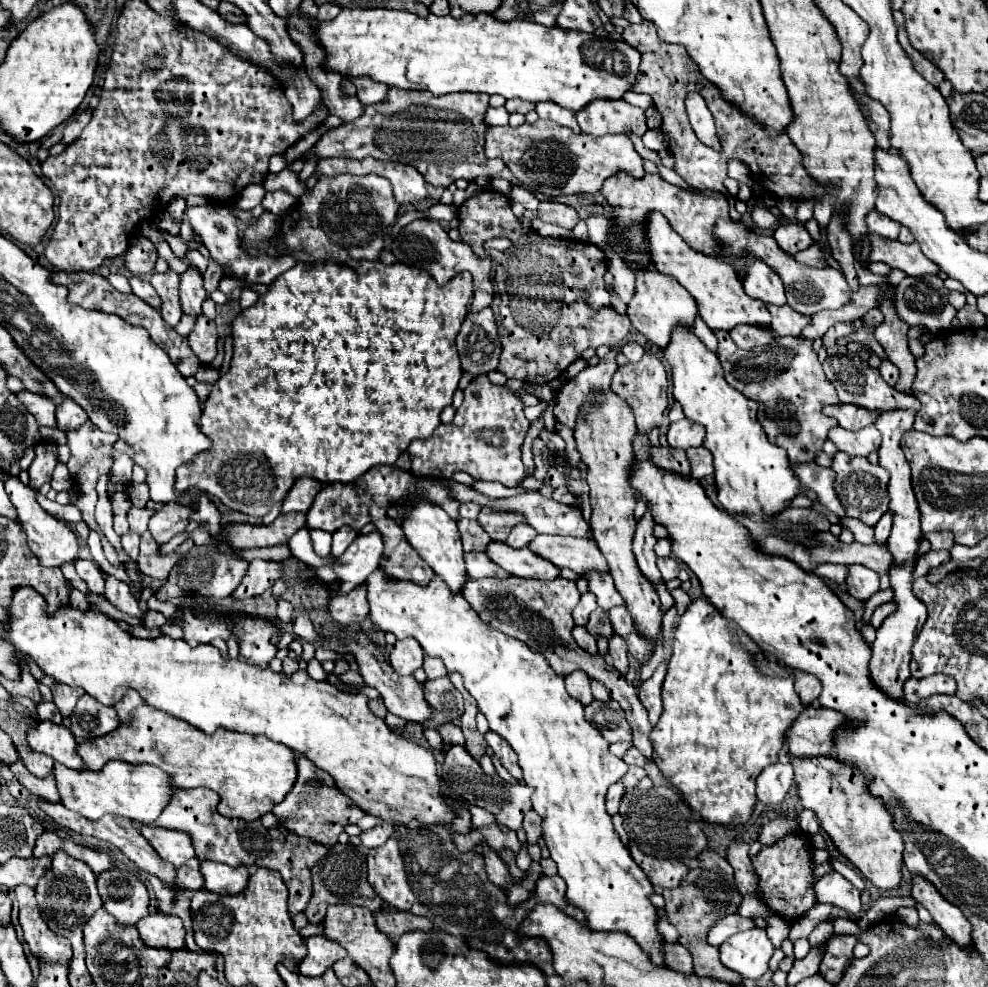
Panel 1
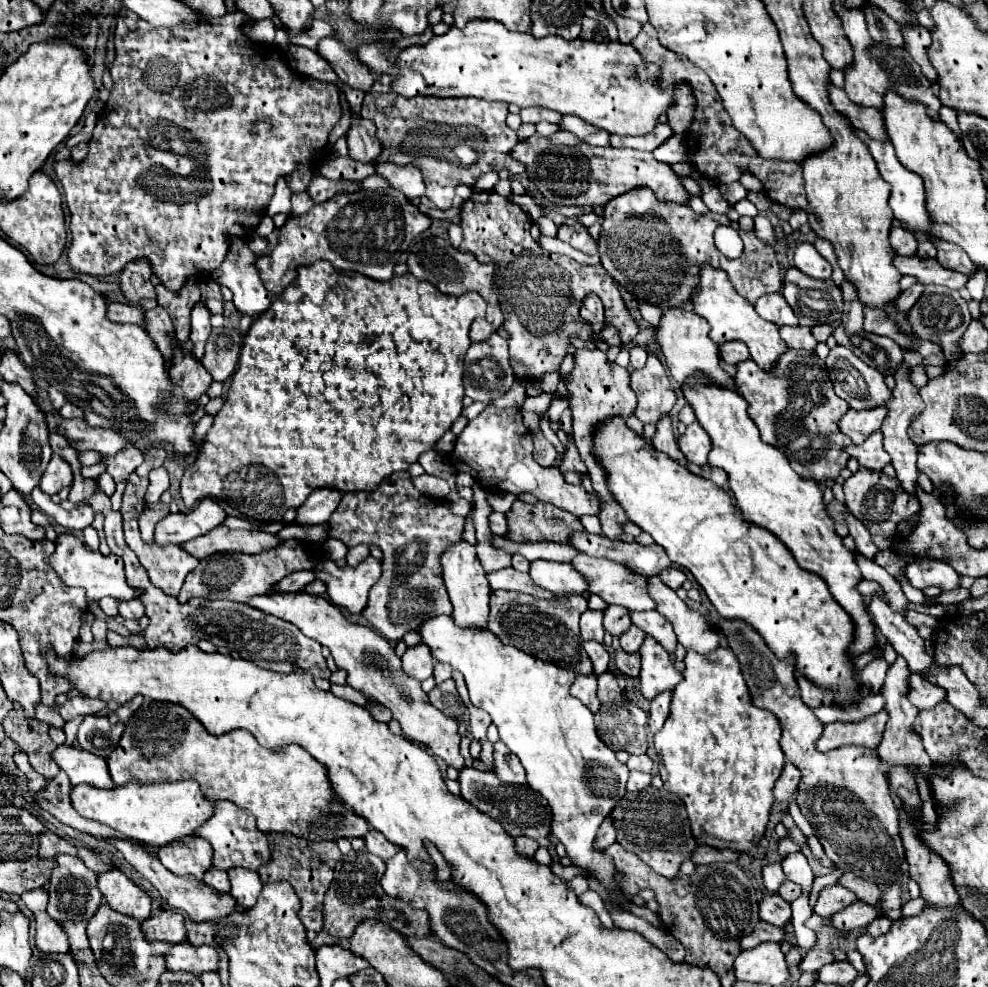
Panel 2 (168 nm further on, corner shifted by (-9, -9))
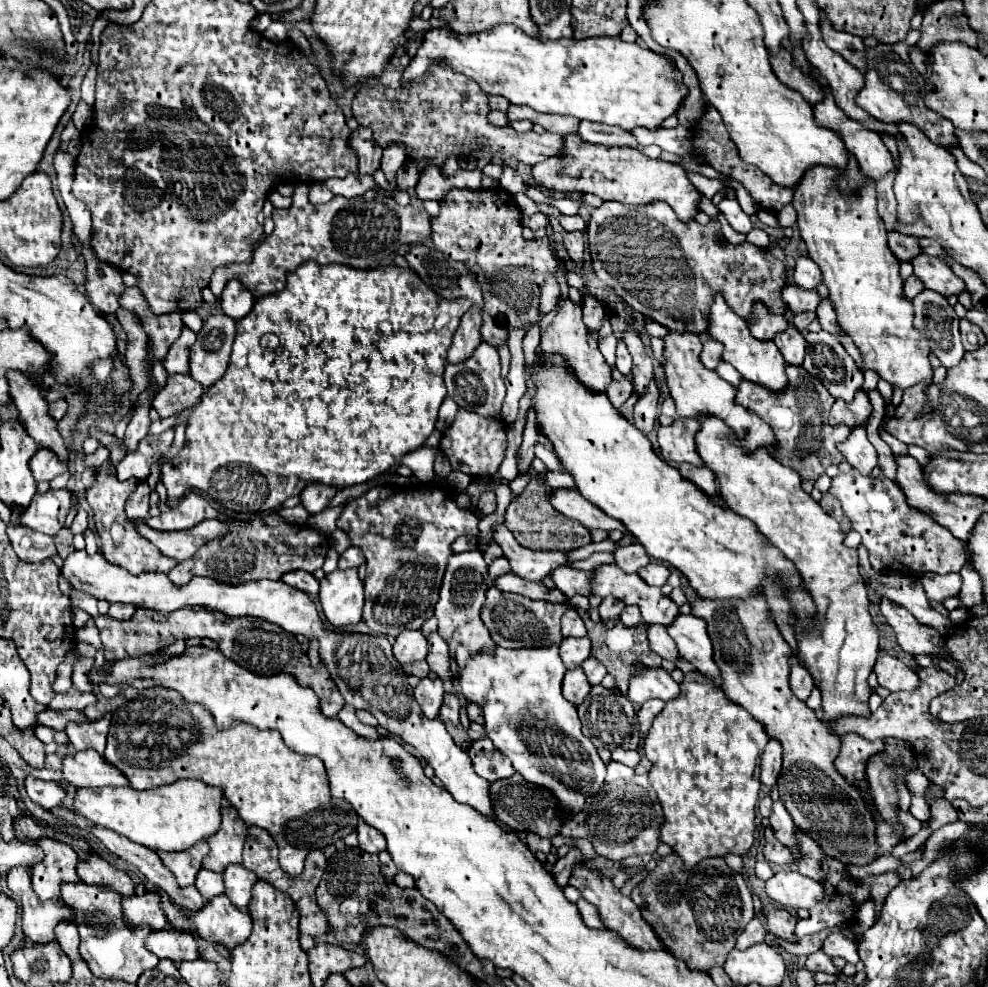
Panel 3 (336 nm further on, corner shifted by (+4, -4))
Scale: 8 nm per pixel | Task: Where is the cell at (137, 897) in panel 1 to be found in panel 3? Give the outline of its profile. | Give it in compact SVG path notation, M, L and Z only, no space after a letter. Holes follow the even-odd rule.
M94 854L88 860L78 864L78 876L80 876L82 882L108 888L108 890L120 894L122 898L134 896L134 884L130 880L130 876L126 872L116 870L114 866L110 866L98 854Z

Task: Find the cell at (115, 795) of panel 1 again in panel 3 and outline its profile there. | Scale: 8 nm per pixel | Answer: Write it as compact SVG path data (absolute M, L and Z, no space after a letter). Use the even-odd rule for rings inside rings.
M186 778L148 790L134 790L128 786L78 788L74 796L74 812L88 818L90 822L110 828L146 848L168 852L186 850L194 842L206 840L210 834L214 834L220 826L222 806L222 790Z

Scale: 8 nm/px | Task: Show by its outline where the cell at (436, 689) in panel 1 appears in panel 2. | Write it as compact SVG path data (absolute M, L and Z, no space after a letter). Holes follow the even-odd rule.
M449 679L441 685L437 685L431 693L429 693L429 701L433 707L437 707L439 711L443 711L449 717L455 717L457 721L461 721L461 707L459 707L459 695L455 689L455 681Z

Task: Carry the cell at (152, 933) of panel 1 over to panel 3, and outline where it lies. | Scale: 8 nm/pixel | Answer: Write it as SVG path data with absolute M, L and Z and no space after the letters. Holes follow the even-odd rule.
M146 892L142 896L122 900L124 918L132 926L148 924L152 930L164 930L168 920L160 908L160 896L156 892Z

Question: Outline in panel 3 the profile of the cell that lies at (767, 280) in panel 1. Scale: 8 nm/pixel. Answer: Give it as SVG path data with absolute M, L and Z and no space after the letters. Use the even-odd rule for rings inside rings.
M754 302L748 326L750 326L750 332L754 338L772 340L776 332L786 330L788 320L782 314L772 314L762 302Z

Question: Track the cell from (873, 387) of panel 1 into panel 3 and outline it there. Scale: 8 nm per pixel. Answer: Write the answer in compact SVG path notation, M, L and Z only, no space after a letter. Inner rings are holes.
M824 330L808 334L806 342L806 370L810 370L834 398L852 402L854 394L862 390L864 374L844 346Z

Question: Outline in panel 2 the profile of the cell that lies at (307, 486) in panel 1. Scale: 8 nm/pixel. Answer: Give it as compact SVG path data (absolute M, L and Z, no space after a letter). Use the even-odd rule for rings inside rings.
M317 489L313 491L307 501L297 509L297 523L299 525L319 525L327 523L335 507L339 505L341 491L335 489Z

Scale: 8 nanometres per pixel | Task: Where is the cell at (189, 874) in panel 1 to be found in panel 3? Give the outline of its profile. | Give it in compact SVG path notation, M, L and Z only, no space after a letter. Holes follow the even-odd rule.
M202 868L196 876L196 888L204 900L210 900L210 898L224 892L224 882L222 882L222 876L218 872Z

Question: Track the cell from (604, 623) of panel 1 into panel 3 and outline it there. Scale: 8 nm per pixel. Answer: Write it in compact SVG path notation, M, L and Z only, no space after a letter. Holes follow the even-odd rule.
M604 598L598 612L602 616L602 620L610 620L610 618L618 618L618 614L624 610L624 602L618 598Z

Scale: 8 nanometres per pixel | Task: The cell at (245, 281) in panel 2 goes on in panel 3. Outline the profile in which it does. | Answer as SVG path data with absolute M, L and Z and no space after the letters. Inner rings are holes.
M228 282L220 296L220 304L222 304L224 314L228 314L234 320L240 320L252 310L254 296L250 294L250 290L246 290L244 284Z

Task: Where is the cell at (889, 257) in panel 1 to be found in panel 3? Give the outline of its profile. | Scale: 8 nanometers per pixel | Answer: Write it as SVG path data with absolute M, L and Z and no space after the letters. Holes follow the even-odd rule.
M920 254L920 256L916 256L912 260L912 266L914 266L914 274L924 282L926 288L936 290L936 292L940 292L944 296L960 294L966 288L964 282L940 258Z

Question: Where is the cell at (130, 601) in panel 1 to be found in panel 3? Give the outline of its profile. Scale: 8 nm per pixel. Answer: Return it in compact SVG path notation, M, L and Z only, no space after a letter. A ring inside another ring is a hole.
M120 602L110 604L110 610L108 610L108 616L114 620L128 620L128 618L132 618L132 614L134 614L134 606L120 604Z

